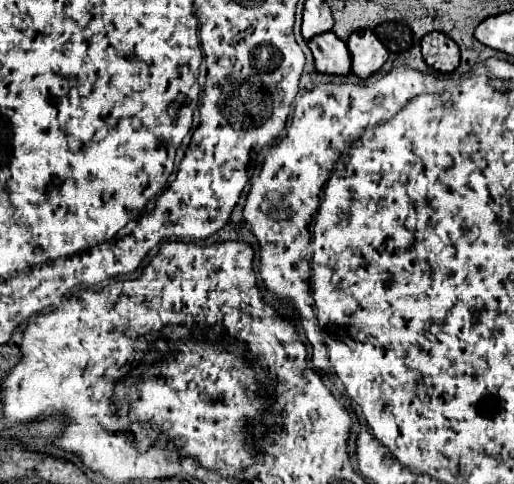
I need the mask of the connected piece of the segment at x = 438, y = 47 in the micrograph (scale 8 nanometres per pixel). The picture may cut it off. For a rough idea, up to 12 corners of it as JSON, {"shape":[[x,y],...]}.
{"shape":[[445,33],[423,37],[429,67],[451,73],[459,65],[459,47]]}

